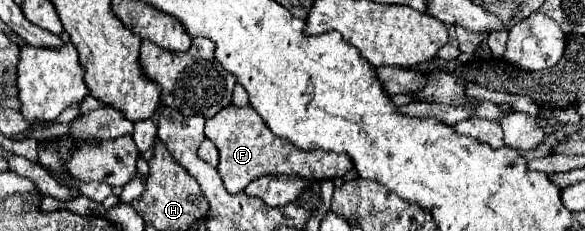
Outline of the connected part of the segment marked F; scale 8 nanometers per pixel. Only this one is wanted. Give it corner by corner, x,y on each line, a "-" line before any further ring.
251,105
225,107
215,117
207,119
205,135
219,149
217,171
227,191
231,193
243,191
253,179
259,179
263,175
295,175
295,177
317,181
317,179
343,177
347,171
353,169
353,161
343,153
323,151
323,149
303,151
295,147
291,141
273,135
269,127
265,125
265,121
257,115
257,111

